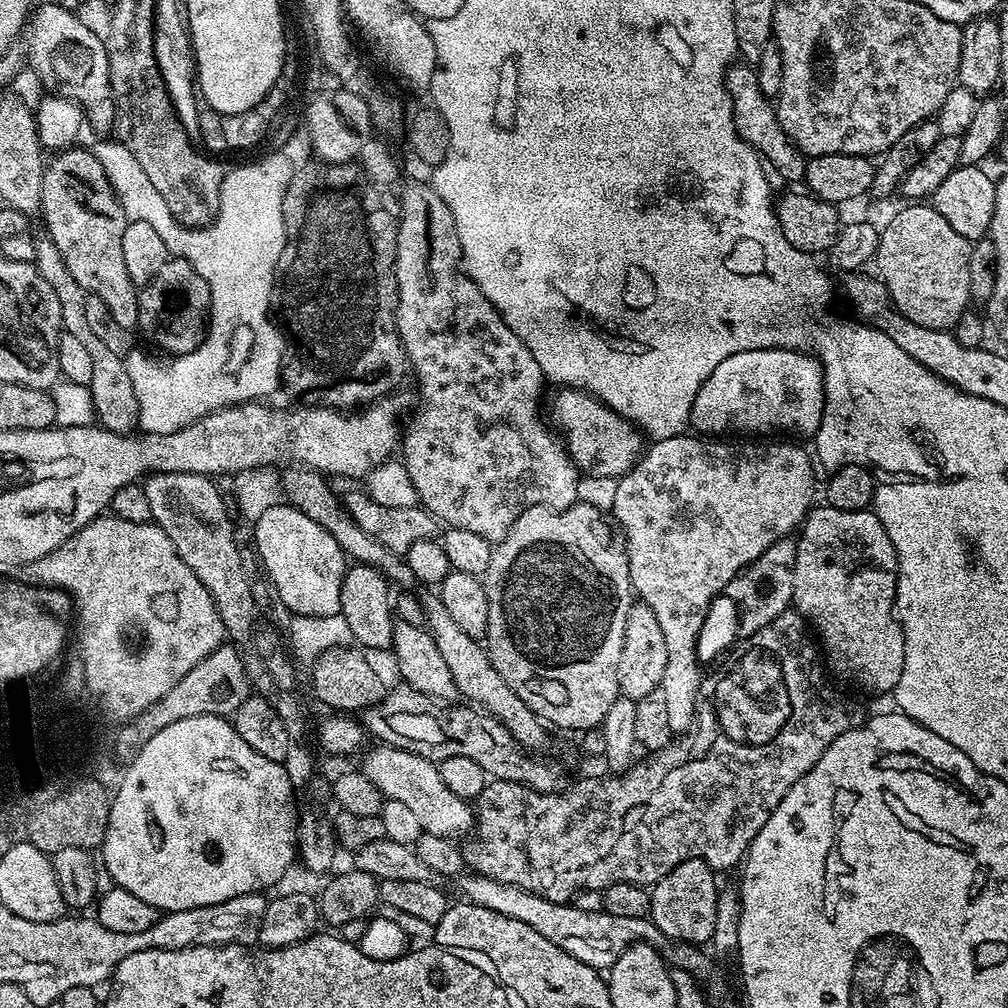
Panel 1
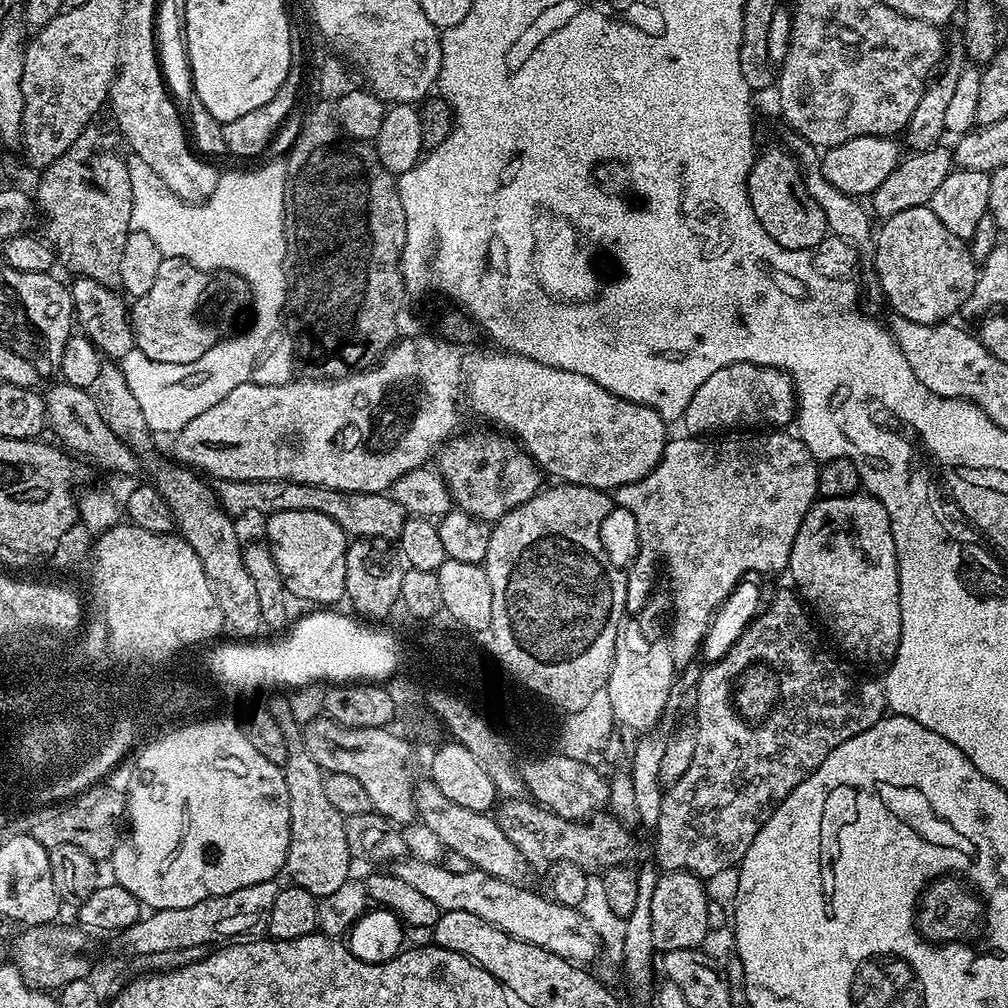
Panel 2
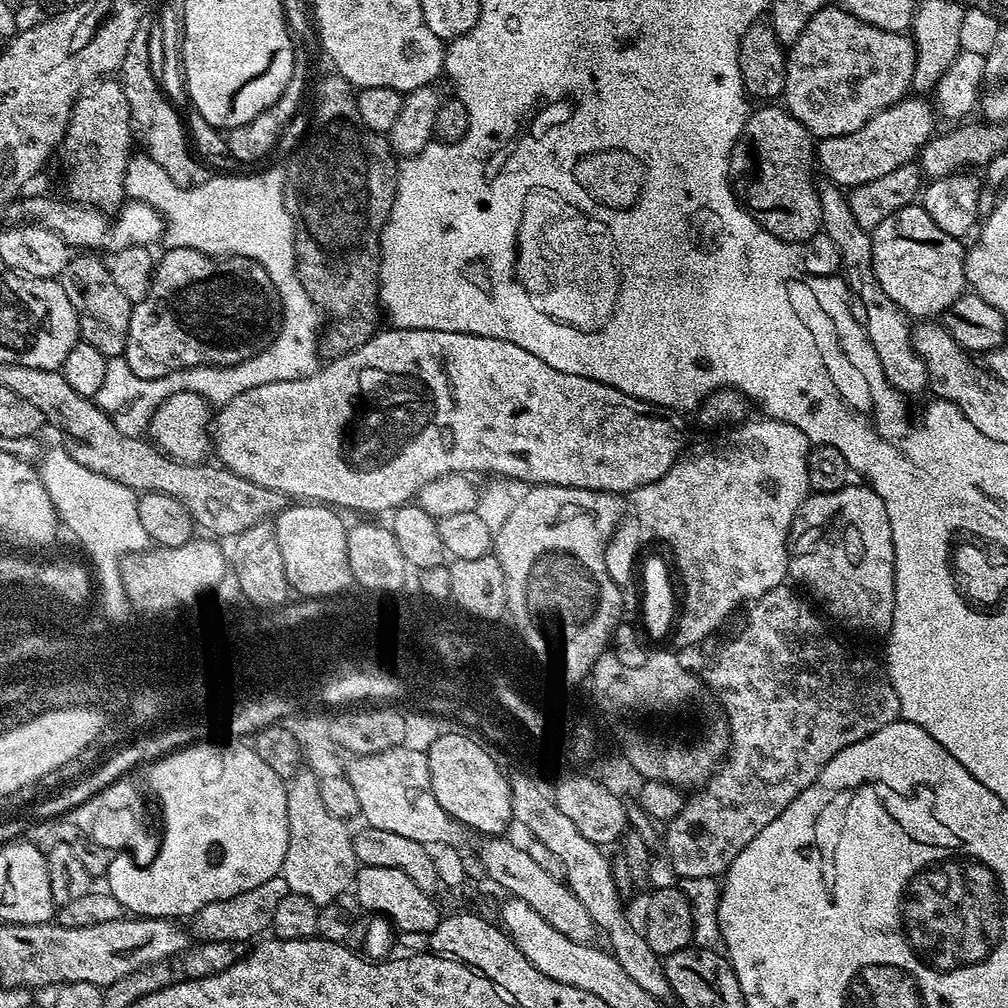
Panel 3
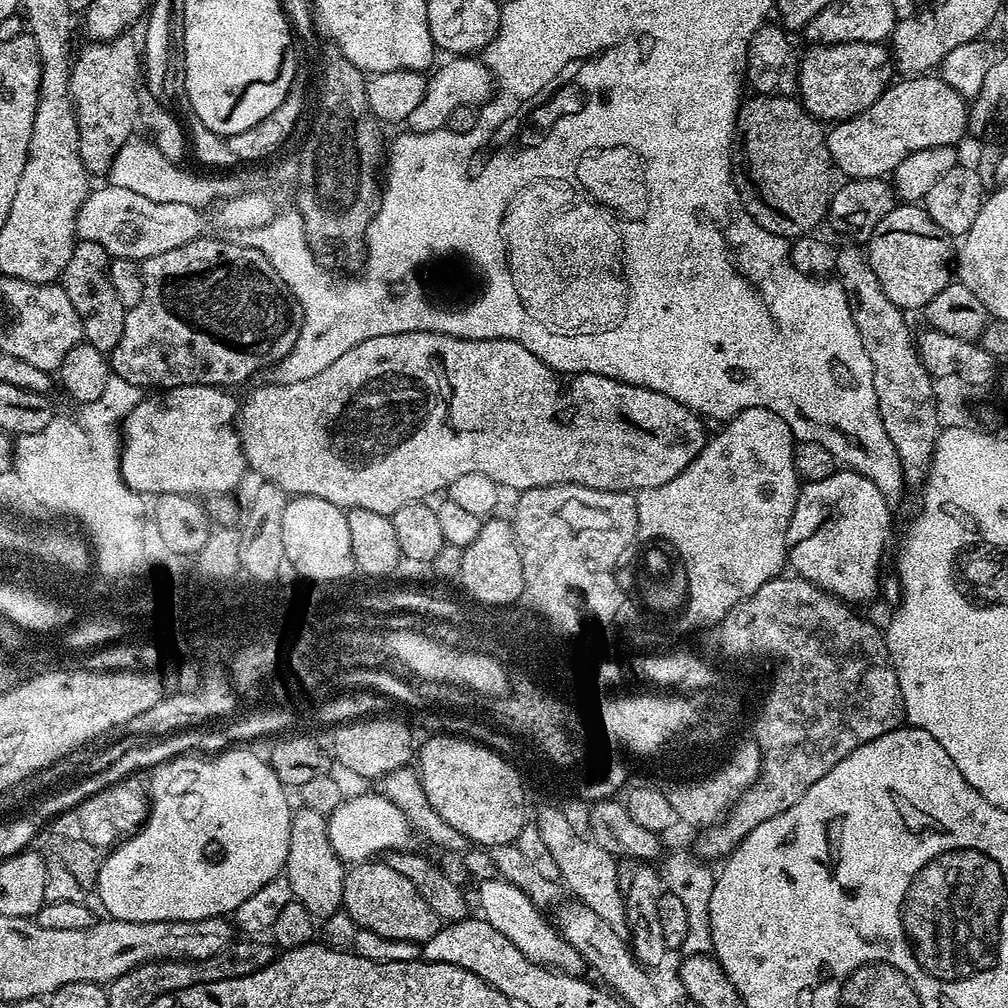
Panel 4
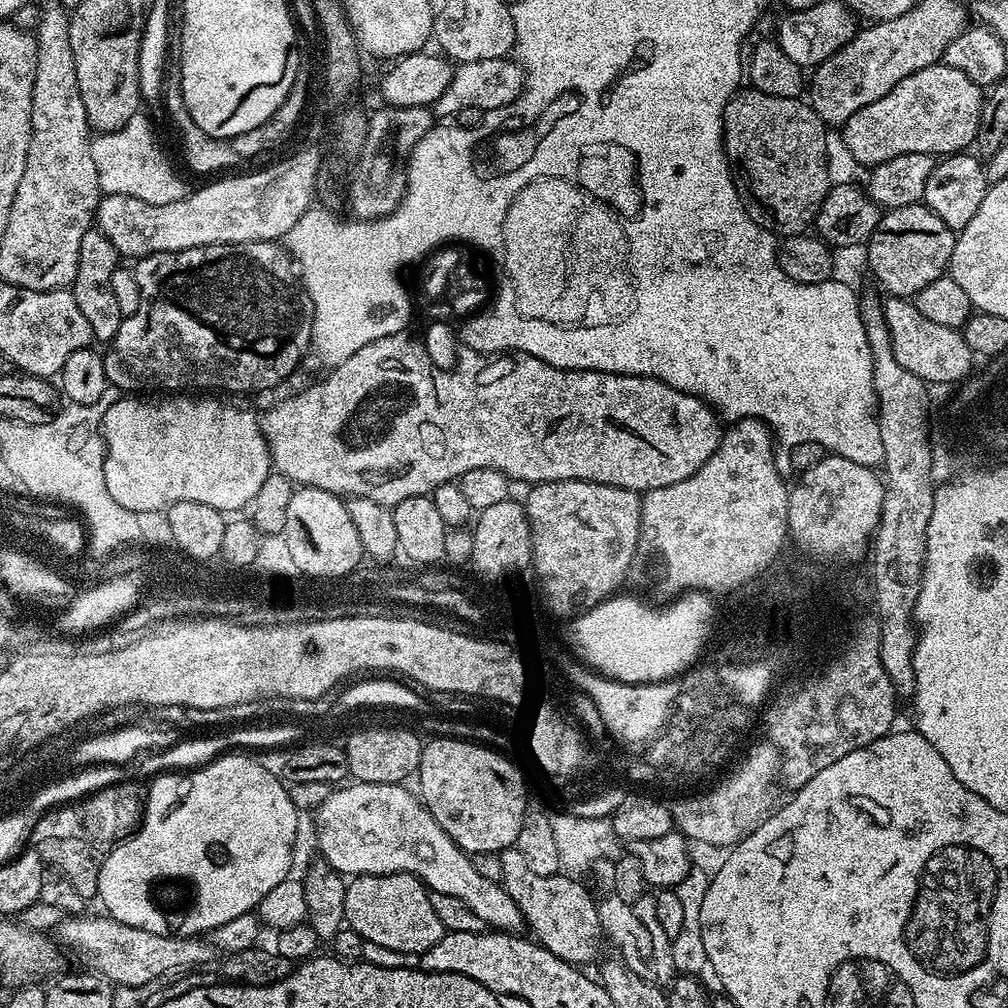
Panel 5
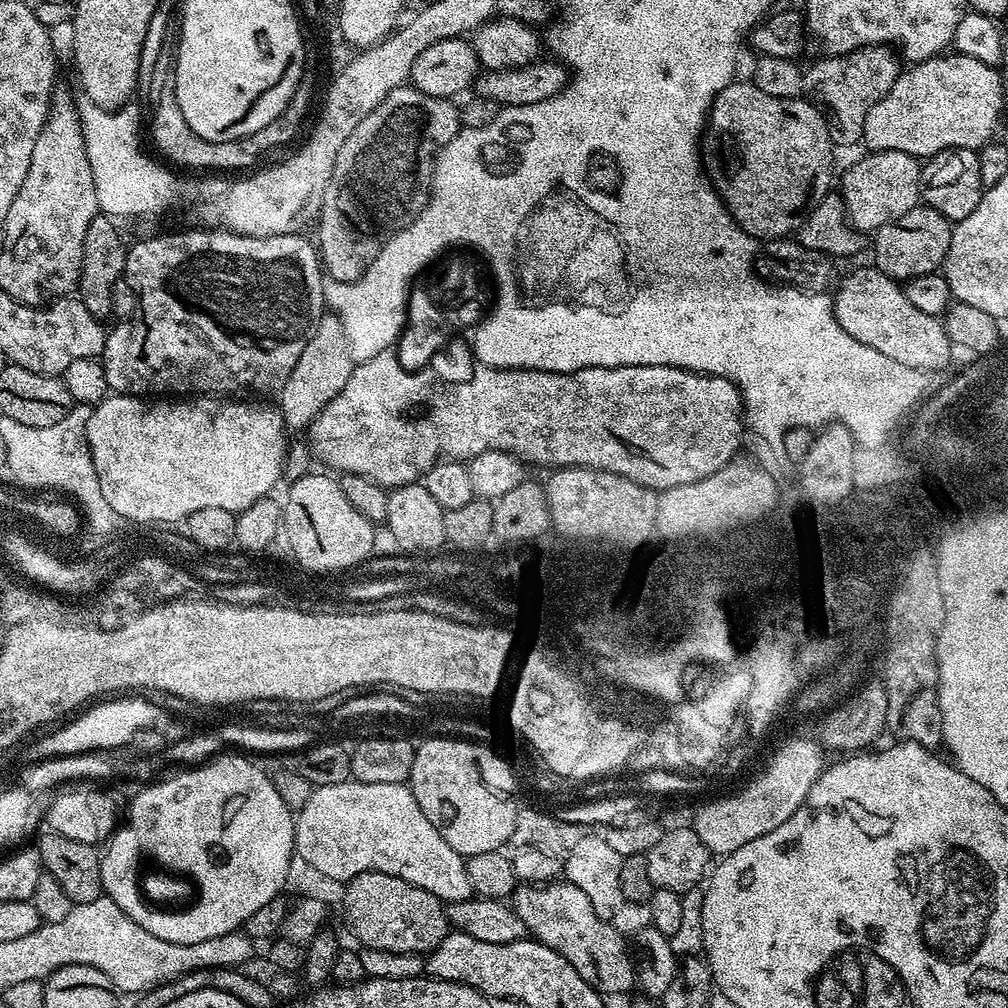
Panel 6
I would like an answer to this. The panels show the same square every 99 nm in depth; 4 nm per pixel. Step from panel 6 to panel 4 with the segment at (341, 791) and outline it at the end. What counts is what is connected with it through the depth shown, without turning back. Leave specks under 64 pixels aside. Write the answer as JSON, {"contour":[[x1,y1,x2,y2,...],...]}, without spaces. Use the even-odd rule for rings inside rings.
{"contour":[[383,794,368,796,365,800,349,795,327,817,329,842,344,862,368,862,375,852,387,854,407,849,413,833,404,809],[503,878,485,880,479,885,480,888,480,908,482,919,490,922,494,930,506,934,526,958,535,964,543,964,546,968,551,968,558,972,564,972,567,976,581,975,585,971,586,965,582,954,574,950,570,942,566,942,559,931,554,927,553,921,543,916,541,909,533,900,524,893,518,886,509,884]]}

